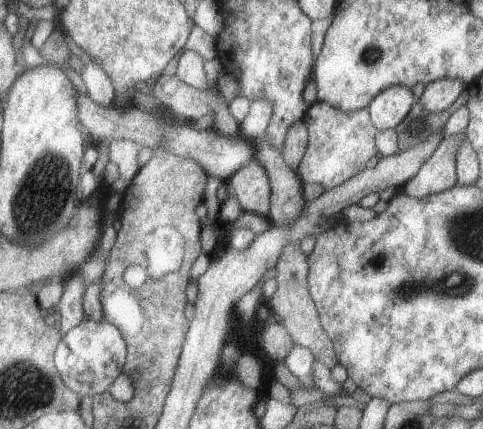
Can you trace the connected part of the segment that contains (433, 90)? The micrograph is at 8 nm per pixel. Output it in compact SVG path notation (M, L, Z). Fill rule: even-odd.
M438 79L426 85L419 101L428 112L440 114L458 100L458 96L462 94L465 87L466 85L458 79Z

